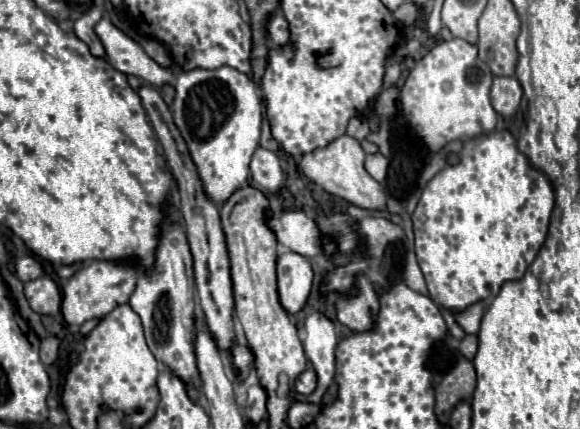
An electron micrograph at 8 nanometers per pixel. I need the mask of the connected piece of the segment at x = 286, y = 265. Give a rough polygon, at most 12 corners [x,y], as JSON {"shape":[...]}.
{"shape":[[288,251],[278,257],[278,293],[288,313],[304,307],[312,265]]}

